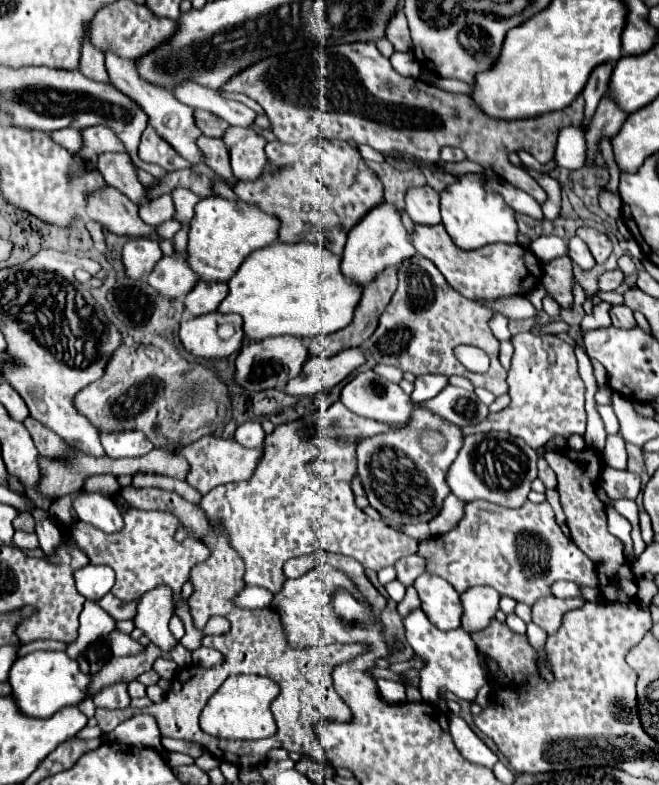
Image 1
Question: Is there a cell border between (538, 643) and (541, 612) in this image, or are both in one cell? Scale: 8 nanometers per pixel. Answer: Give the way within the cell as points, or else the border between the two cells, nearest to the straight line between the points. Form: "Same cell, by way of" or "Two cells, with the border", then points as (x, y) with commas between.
Two cells, with the border (531, 621), (534, 622), (534, 624), (540, 626), (540, 628), (543, 628), (547, 632), (547, 635)

